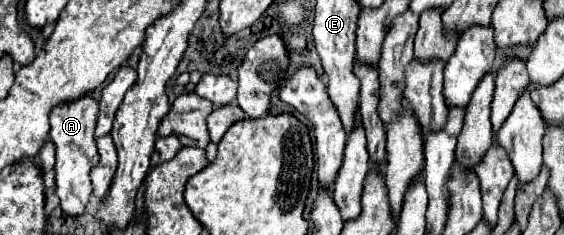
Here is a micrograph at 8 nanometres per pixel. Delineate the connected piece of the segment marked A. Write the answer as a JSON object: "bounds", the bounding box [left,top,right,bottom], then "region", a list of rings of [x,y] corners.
{"bounds":[50,96,98,218],"region":[[[90,96],[56,106],[50,114],[50,138],[56,146],[56,166],[54,166],[56,194],[60,198],[62,210],[72,218],[78,218],[84,214],[86,204],[92,196],[90,170],[98,164],[98,150],[96,150],[96,138],[94,138],[96,114],[98,114],[98,104]]]}

